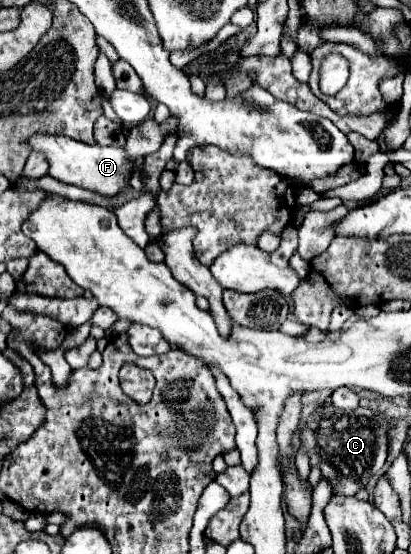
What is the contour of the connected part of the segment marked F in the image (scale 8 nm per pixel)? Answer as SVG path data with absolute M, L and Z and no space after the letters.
M33 135L29 139L29 145L35 151L41 151L47 155L49 161L49 175L55 177L61 183L77 185L83 189L89 189L93 193L99 193L101 197L113 199L127 191L129 179L135 173L137 165L129 155L125 155L125 149L121 147L101 147L101 145L87 145L81 141L73 141L69 137L53 137L53 135Z

